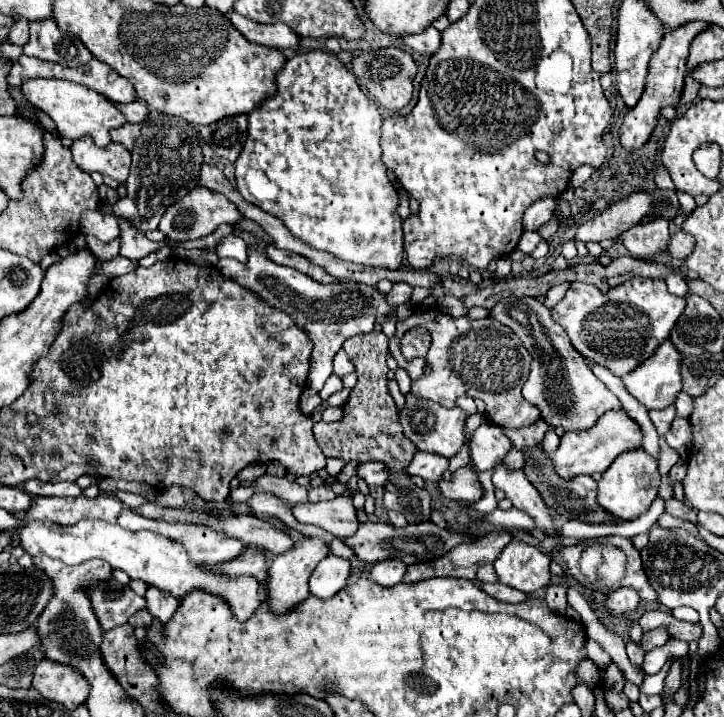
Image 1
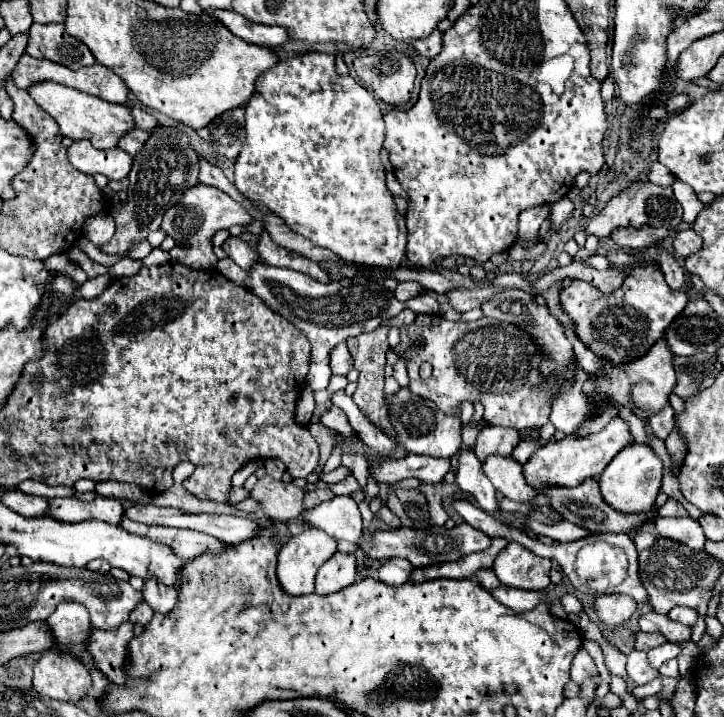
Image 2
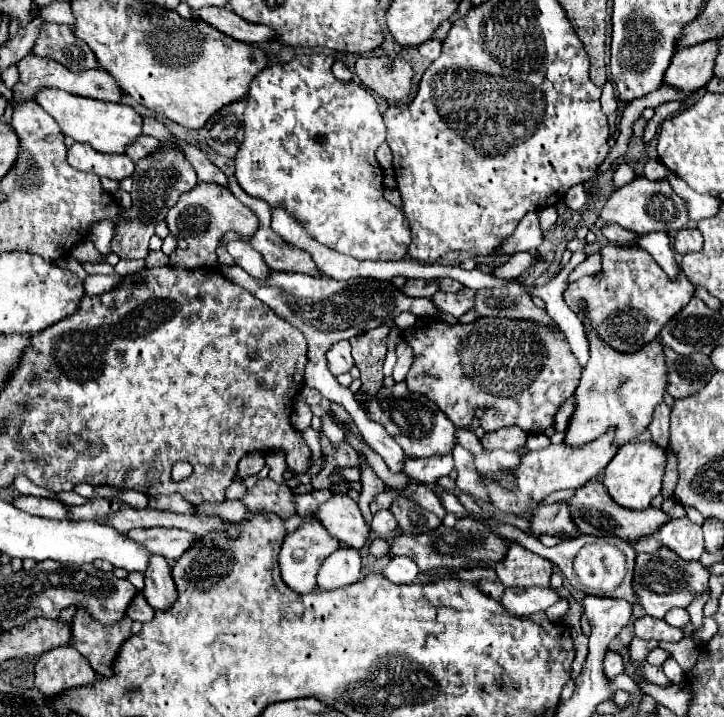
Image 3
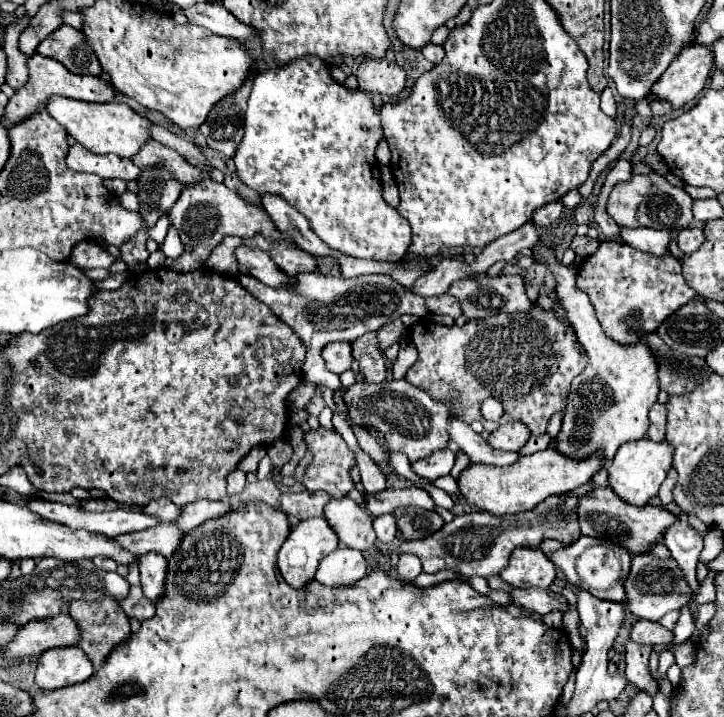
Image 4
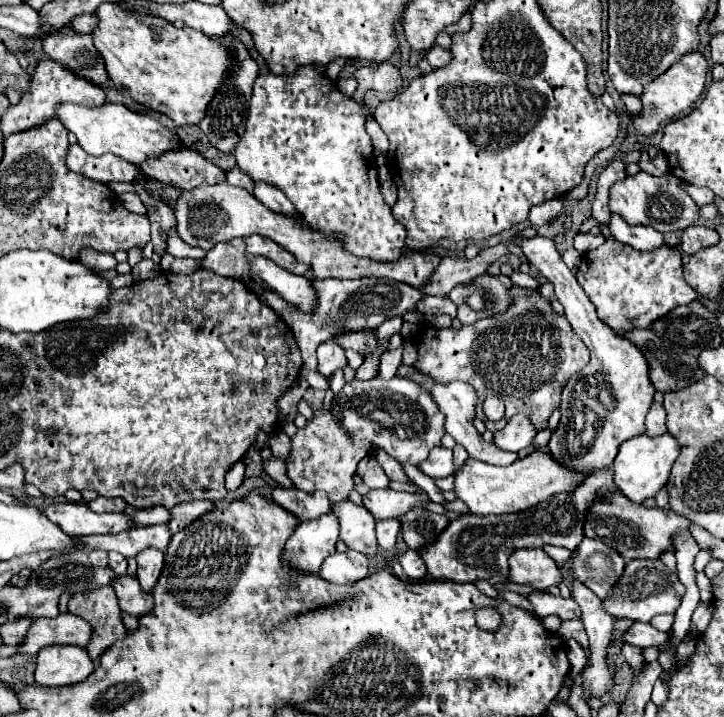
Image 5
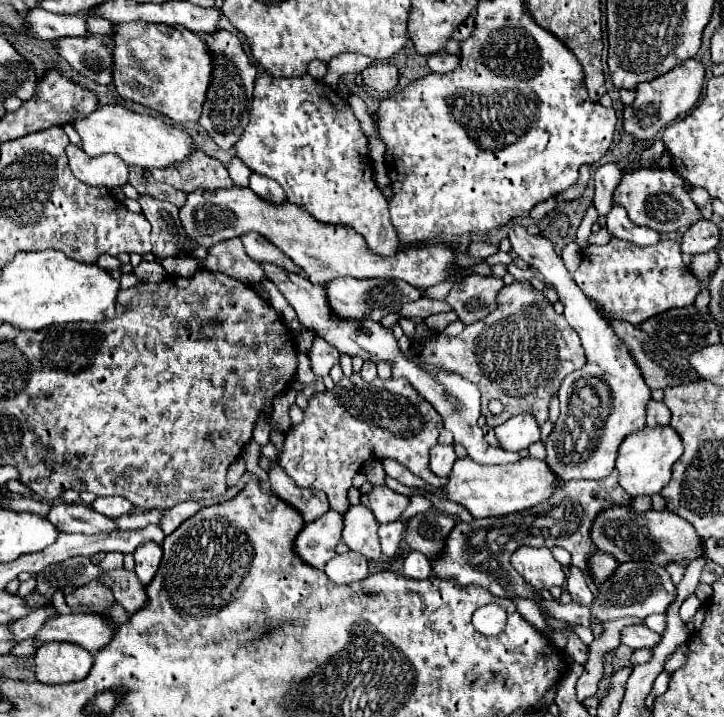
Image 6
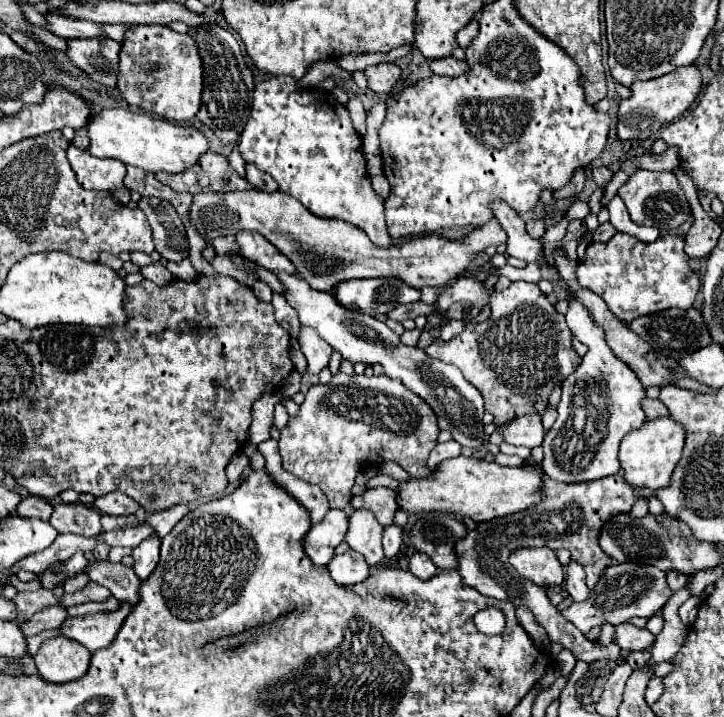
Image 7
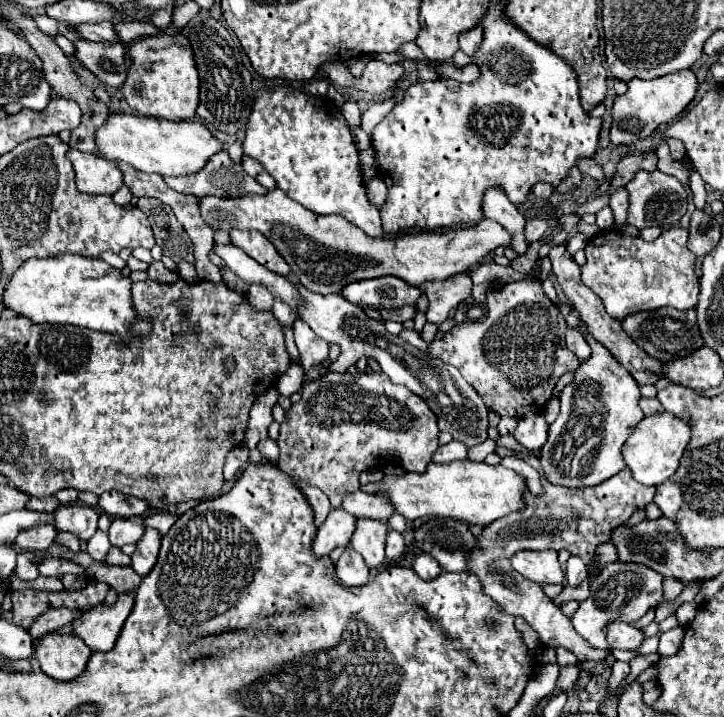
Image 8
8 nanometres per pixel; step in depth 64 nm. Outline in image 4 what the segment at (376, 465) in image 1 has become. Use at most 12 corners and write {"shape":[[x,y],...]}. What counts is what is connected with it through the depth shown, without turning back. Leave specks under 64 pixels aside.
{"shape":[[448,448],[412,462],[418,476],[434,482],[450,474],[454,454]]}

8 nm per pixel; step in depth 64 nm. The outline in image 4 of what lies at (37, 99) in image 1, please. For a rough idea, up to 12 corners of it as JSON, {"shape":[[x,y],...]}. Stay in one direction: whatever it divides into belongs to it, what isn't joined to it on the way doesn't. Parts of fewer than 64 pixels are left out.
{"shape":[[118,102],[46,106],[94,154],[134,158],[152,122]]}

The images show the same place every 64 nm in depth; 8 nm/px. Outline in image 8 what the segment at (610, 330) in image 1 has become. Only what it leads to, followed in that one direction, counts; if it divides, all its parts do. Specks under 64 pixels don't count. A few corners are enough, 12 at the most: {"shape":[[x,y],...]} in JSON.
{"shape":[[686,228],[600,232],[582,282],[624,320],[694,308]]}

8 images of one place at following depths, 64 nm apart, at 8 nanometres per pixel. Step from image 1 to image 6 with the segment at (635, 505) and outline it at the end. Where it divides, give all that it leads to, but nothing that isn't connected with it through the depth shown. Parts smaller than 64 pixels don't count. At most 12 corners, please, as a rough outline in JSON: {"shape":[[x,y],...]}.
{"shape":[[668,426],[624,438],[616,470],[632,496],[658,494],[682,456]]}

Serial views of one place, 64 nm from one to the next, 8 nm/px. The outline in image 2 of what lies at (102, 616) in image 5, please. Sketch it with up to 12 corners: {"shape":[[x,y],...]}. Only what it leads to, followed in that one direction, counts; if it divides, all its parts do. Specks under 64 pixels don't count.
{"shape":[[132,622],[88,632],[86,650],[110,682],[124,684]]}

